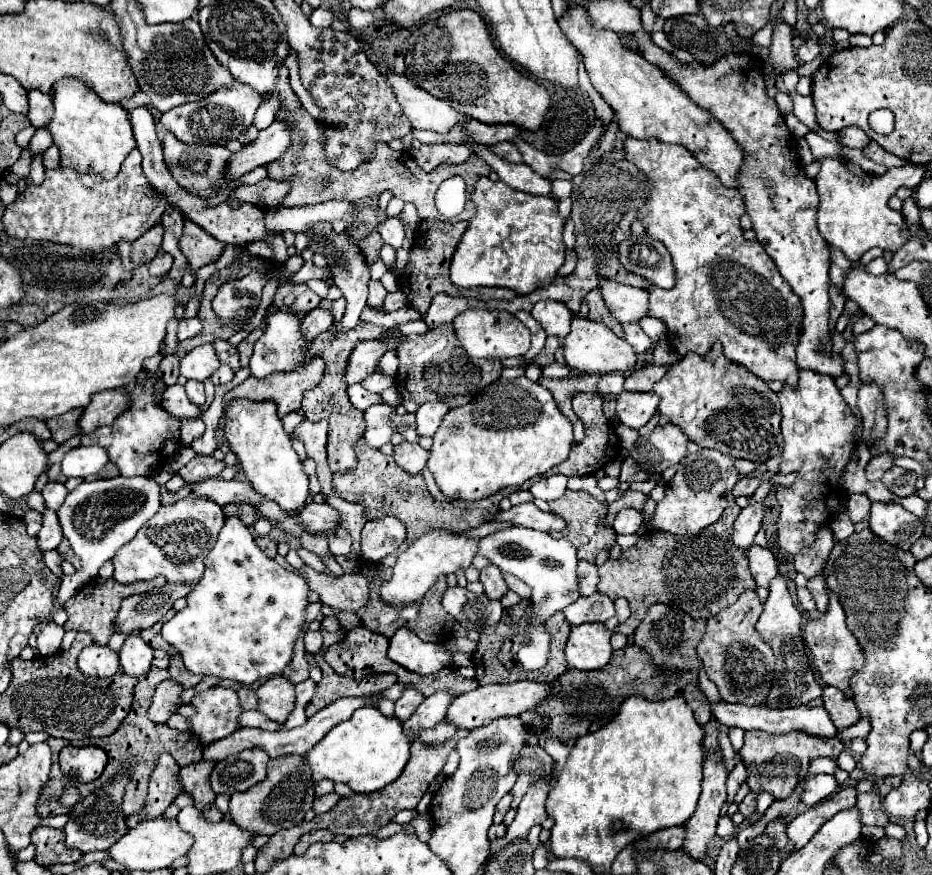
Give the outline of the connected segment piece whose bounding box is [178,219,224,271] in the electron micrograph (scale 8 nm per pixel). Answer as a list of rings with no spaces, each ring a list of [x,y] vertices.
[[[186,219],[184,221],[184,233],[182,233],[180,241],[178,241],[178,247],[186,255],[189,267],[196,271],[202,265],[218,261],[218,257],[222,255],[224,243],[216,241],[202,227],[198,227],[196,223]]]

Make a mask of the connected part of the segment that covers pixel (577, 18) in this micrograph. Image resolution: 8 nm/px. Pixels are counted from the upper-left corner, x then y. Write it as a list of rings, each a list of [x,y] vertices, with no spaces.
[[[570,5],[558,19],[558,25],[580,51],[594,89],[614,109],[622,133],[636,139],[656,137],[664,143],[678,143],[686,147],[706,169],[714,171],[726,187],[738,187],[736,177],[744,155],[738,151],[732,135],[712,119],[712,113],[700,109],[676,83],[672,83],[658,67],[650,65],[642,55],[624,47],[614,31],[594,29],[586,19],[584,7]]]

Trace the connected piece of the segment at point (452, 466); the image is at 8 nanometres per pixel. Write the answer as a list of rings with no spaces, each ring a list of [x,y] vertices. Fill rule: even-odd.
[[[516,377],[512,381],[496,379],[468,405],[450,409],[442,419],[438,431],[434,433],[434,445],[428,459],[428,469],[432,471],[440,491],[448,499],[482,499],[498,493],[502,487],[522,485],[526,479],[546,473],[548,469],[560,465],[572,447],[572,425],[560,413],[552,393],[542,385],[530,381],[528,377]]]

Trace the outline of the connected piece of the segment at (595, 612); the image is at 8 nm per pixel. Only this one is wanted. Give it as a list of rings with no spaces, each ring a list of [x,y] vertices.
[[[596,591],[590,597],[580,597],[576,603],[568,605],[564,609],[566,619],[570,625],[580,625],[580,623],[590,623],[590,621],[606,621],[614,617],[614,603],[608,595]]]

